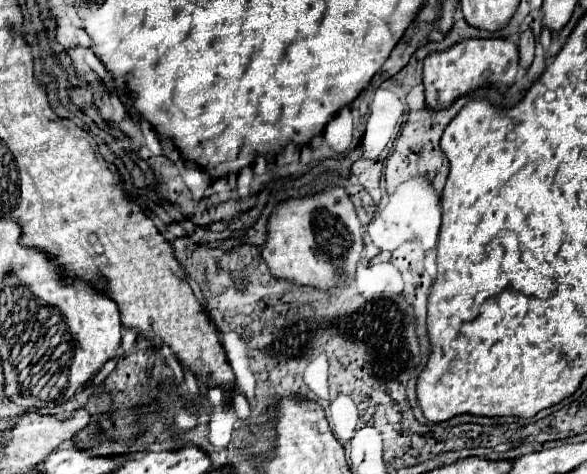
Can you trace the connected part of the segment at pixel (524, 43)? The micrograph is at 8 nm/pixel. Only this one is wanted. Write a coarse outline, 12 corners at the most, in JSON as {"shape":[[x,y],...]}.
{"shape":[[531,31],[521,35],[519,65],[529,69],[535,57],[535,39]]}

